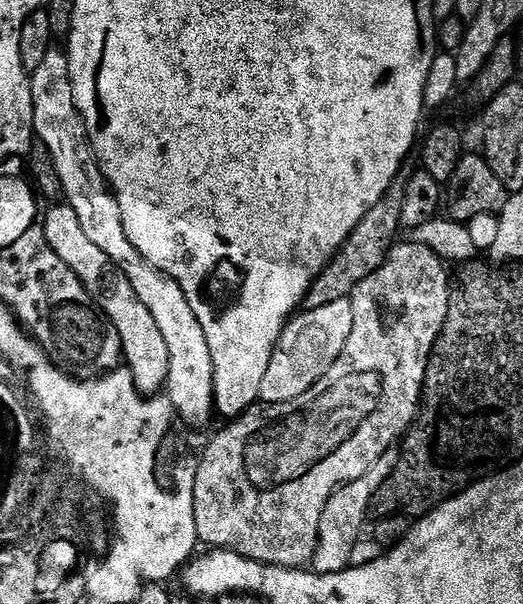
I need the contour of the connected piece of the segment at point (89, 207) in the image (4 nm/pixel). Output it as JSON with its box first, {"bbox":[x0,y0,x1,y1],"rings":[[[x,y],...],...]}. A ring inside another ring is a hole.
{"bbox":[30,49,216,427],"rings":[[[59,49],[48,51],[42,65],[31,71],[30,78],[34,97],[34,135],[46,145],[54,161],[54,169],[58,169],[63,198],[78,215],[78,222],[86,237],[90,237],[90,242],[98,245],[98,249],[102,249],[102,253],[114,261],[126,281],[130,281],[134,293],[138,293],[138,301],[150,309],[154,325],[158,325],[162,332],[170,353],[166,398],[171,401],[179,422],[181,419],[188,427],[206,426],[214,419],[216,405],[214,363],[210,357],[210,345],[206,345],[206,333],[202,333],[202,325],[198,325],[198,317],[194,317],[194,309],[190,309],[190,301],[186,301],[186,293],[182,293],[180,283],[154,269],[154,265],[150,265],[150,261],[146,261],[146,257],[142,257],[142,253],[130,245],[130,237],[126,237],[118,201],[112,196],[108,182],[100,172],[100,164],[88,141],[88,130],[84,128],[84,118],[76,108],[67,54]]]}

